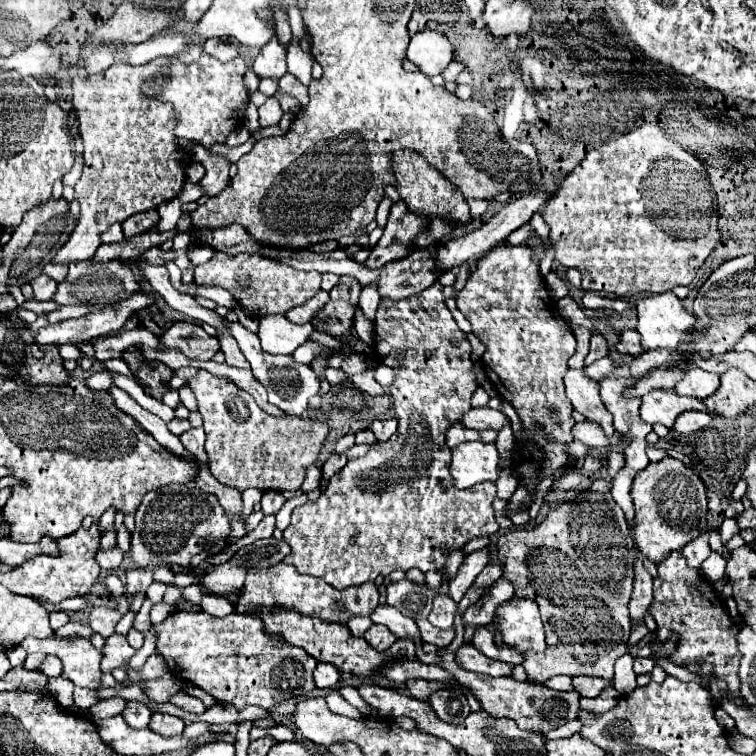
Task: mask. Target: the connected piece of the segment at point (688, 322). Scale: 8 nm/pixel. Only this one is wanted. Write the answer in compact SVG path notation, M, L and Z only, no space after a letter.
M673 293L653 295L645 297L637 303L637 327L635 331L641 335L643 349L655 347L655 349L677 349L683 341L683 335L695 325L695 317L687 313L681 305L681 301Z

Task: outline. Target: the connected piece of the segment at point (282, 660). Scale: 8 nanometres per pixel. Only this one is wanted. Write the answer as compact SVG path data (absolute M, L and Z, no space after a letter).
M175 611L153 629L157 633L157 653L163 655L171 675L201 687L219 703L229 703L237 709L249 705L271 709L287 699L305 697L315 689L313 671L317 661L307 651L267 635L263 621L255 615L231 613L219 619L205 611Z

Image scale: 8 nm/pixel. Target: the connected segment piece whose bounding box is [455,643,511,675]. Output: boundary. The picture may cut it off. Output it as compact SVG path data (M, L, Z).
M463 643L457 651L455 651L455 661L467 669L467 671L475 671L475 673L485 673L485 675L511 675L511 665L509 663L501 663L495 659L485 657L475 645L471 643Z

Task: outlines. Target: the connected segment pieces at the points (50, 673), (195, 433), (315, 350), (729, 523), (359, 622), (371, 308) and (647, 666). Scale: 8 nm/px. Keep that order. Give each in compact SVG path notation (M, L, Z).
M47 657L47 659L43 661L43 665L41 665L39 671L45 673L47 677L57 677L57 675L61 675L63 667L61 667L61 661L59 661L59 659L55 659L55 657Z
M203 427L185 431L183 435L179 435L179 441L183 443L183 447L187 447L187 451L189 451L191 455L195 455L197 461L207 463L207 455L205 455L205 451L203 451L203 443L205 443L205 431L203 431Z
M307 341L307 343L303 343L301 347L297 347L297 349L295 349L293 359L295 359L297 363L311 363L311 361L313 361L315 357L319 357L319 355L325 355L325 351L323 351L321 343Z
M725 519L721 525L721 539L723 539L723 547L727 549L727 541L739 533L739 527L735 523L735 519Z
M355 617L355 619L351 619L351 623L347 623L347 627L351 629L351 633L357 635L357 637L363 637L365 631L367 631L371 625L373 625L373 623L371 623L367 617Z
M375 285L363 287L361 297L359 297L359 309L363 311L363 315L365 315L371 323L373 323L373 319L375 319L375 311L377 311L377 307L379 307L379 301L381 301L381 297L379 297Z
M635 658L633 669L637 675L651 673L655 667L655 662L652 658Z

